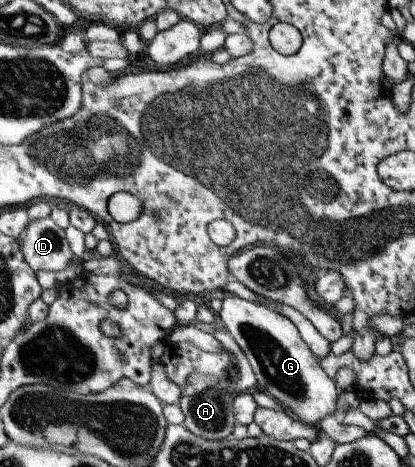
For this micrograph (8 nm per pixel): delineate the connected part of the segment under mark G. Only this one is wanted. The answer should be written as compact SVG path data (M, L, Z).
M231 294L221 300L217 316L245 354L259 390L280 403L283 411L288 411L301 423L315 427L320 417L333 413L340 391L319 367L290 319L263 304Z

